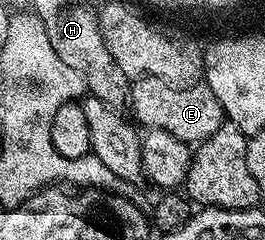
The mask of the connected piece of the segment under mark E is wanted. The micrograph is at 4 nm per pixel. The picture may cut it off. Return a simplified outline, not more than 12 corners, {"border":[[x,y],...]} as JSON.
{"border":[[144,75],[130,84],[140,128],[188,145],[225,121],[205,85]]}

